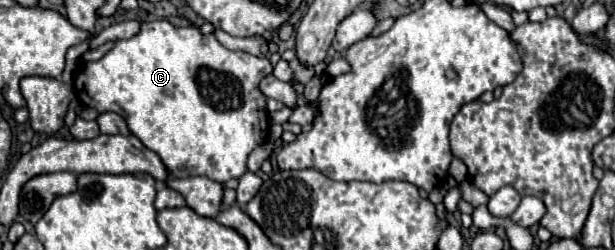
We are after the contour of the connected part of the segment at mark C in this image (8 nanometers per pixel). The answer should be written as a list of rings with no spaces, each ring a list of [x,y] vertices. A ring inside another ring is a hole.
[[[155,20],[155,22],[143,22],[141,32],[129,40],[117,40],[115,48],[111,52],[107,52],[101,60],[97,62],[87,62],[83,68],[79,68],[79,72],[75,74],[75,92],[77,98],[81,100],[83,106],[95,108],[97,112],[119,112],[127,126],[129,132],[135,134],[149,150],[153,150],[155,154],[161,156],[165,168],[169,170],[171,176],[175,178],[189,178],[189,176],[207,176],[215,182],[225,184],[231,178],[241,178],[247,172],[247,156],[251,150],[255,150],[257,146],[261,146],[267,140],[267,130],[269,130],[269,112],[267,112],[267,100],[265,96],[259,92],[259,80],[263,76],[269,76],[273,70],[271,62],[267,58],[259,58],[259,56],[251,56],[247,52],[233,52],[227,50],[225,46],[221,46],[213,34],[203,36],[195,26],[185,26],[185,28],[175,28],[169,20]],[[207,66],[207,92],[199,90],[199,82],[197,82],[197,74],[201,68]]]

